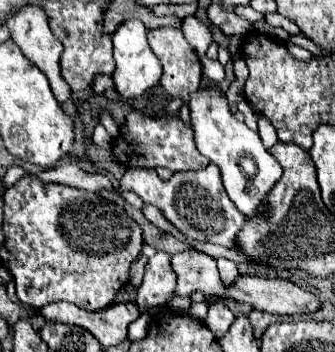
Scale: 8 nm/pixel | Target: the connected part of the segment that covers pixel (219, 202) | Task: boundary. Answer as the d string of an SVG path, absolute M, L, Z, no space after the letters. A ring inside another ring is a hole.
M209 164L203 170L173 174L171 180L167 182L159 180L155 170L129 168L117 186L117 192L127 192L127 190L141 196L145 204L157 206L165 214L165 218L189 238L209 240L213 244L221 244L227 248L235 248L237 232L245 226L245 220L247 220L237 210L237 206L229 200L221 182L221 170L215 164Z

